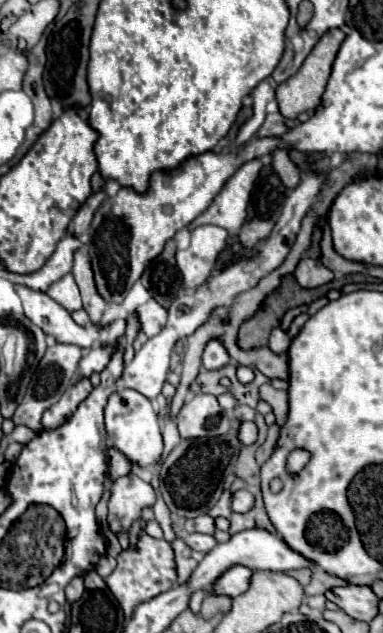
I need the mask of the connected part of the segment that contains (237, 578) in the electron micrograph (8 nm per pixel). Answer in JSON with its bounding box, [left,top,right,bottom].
[212,566,252,598]

